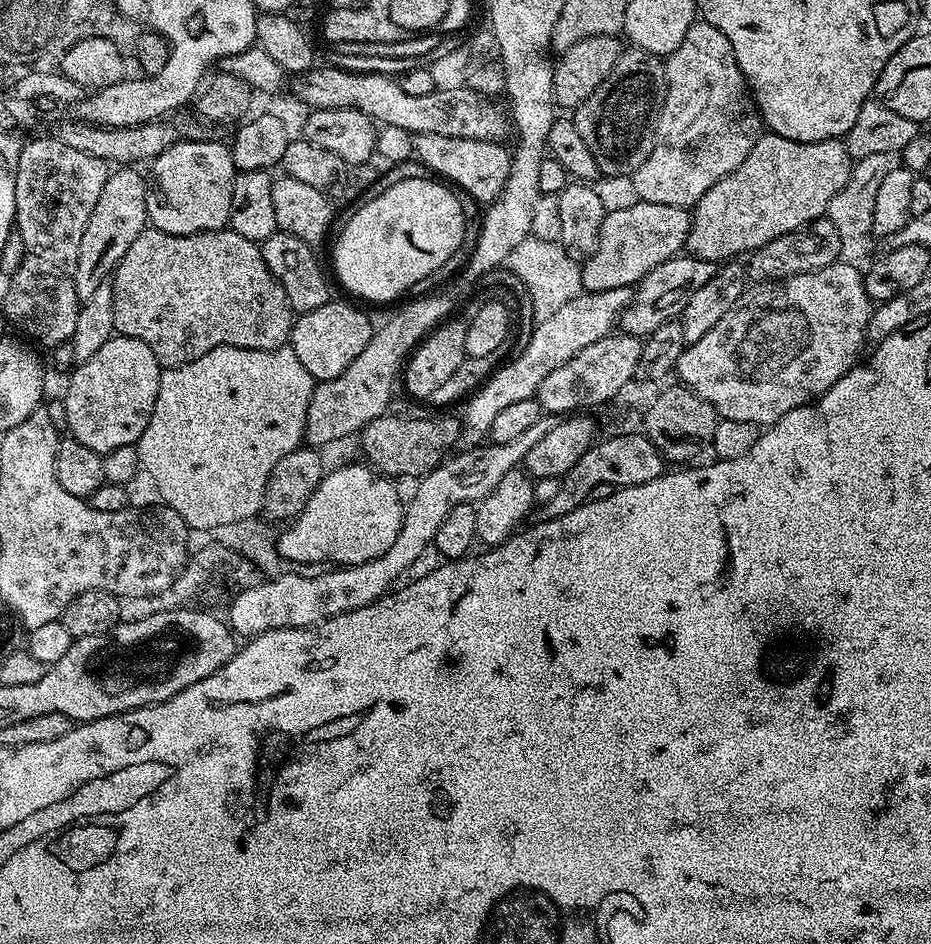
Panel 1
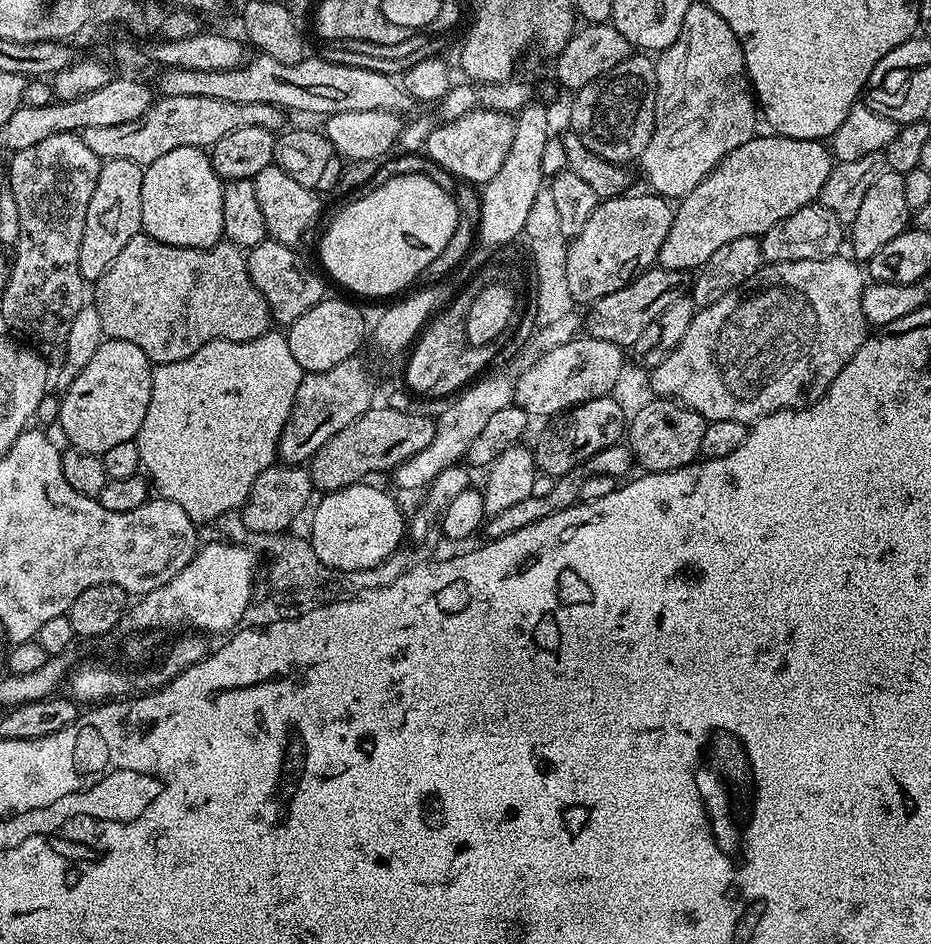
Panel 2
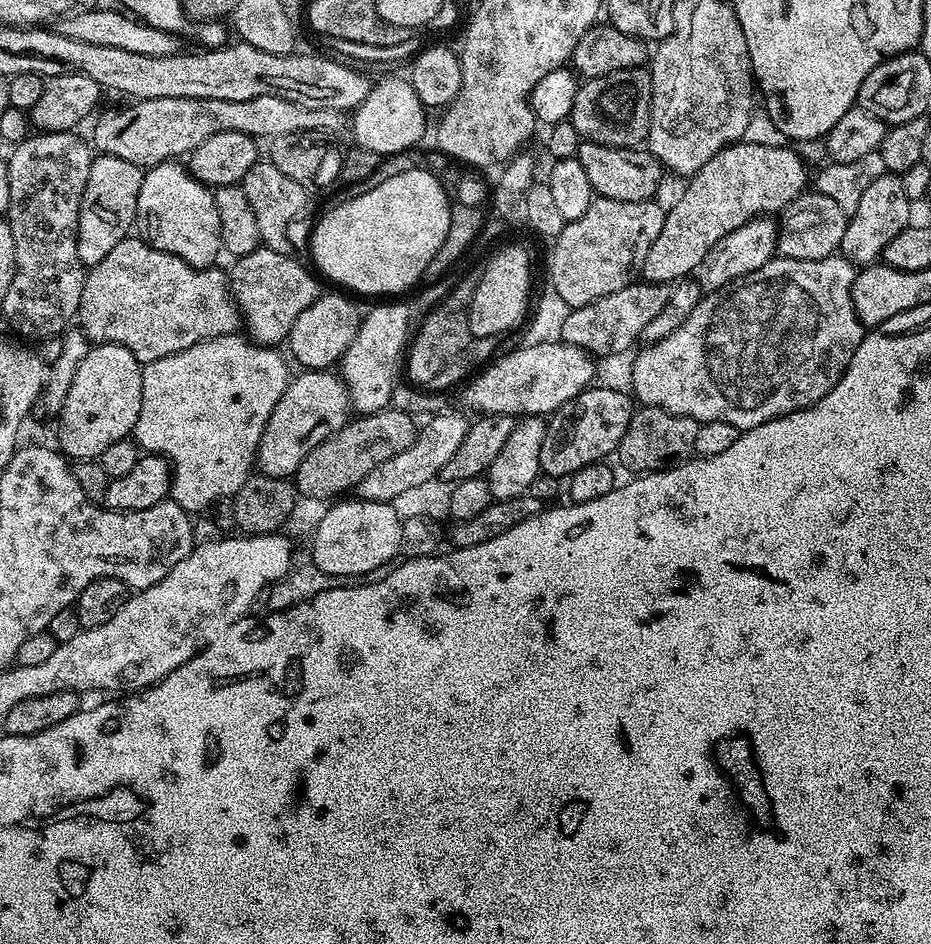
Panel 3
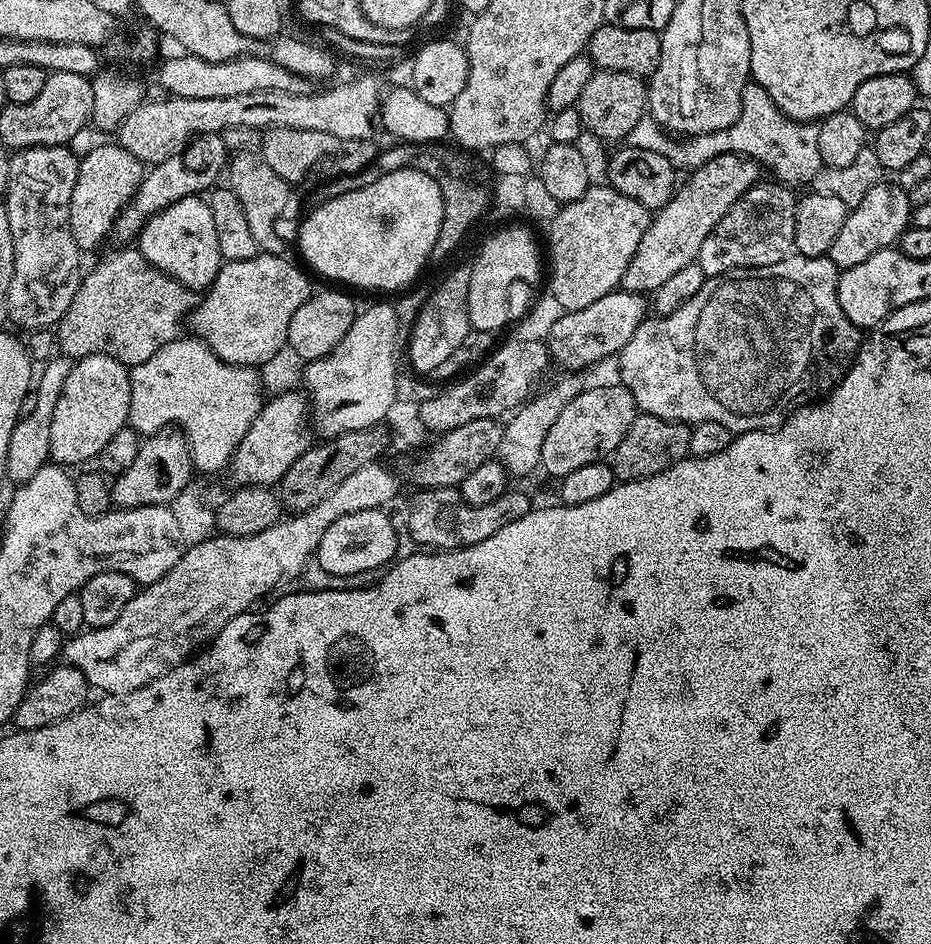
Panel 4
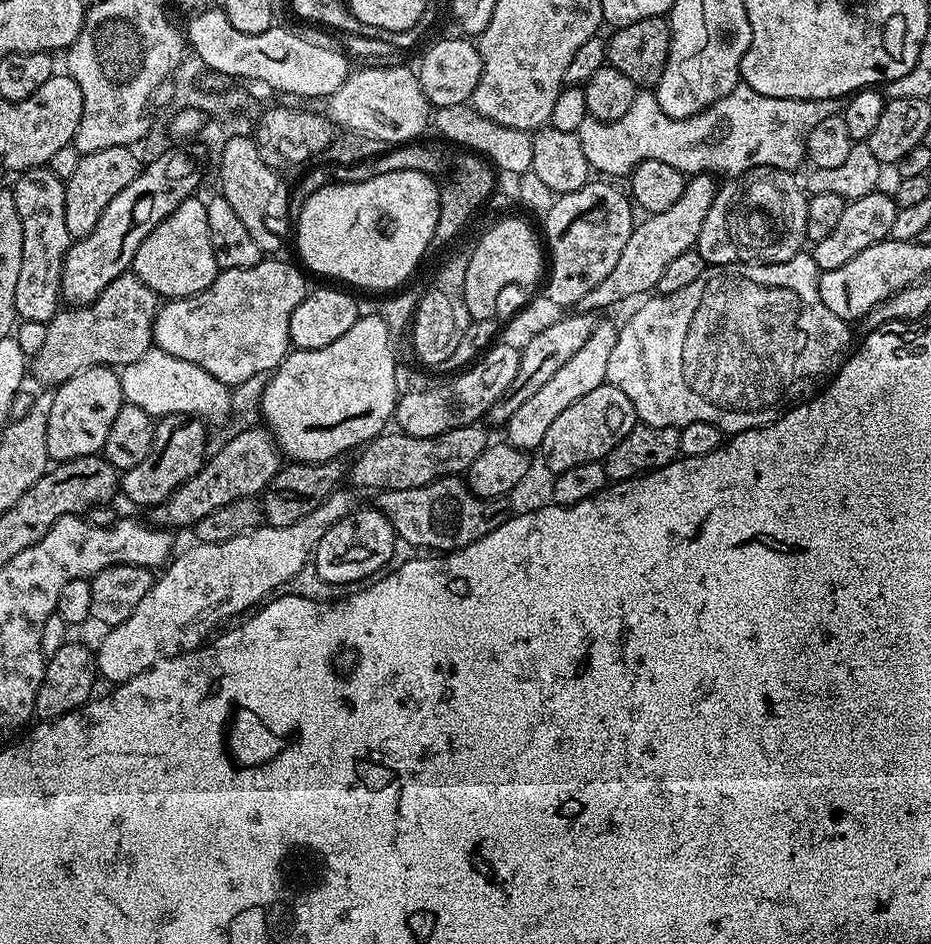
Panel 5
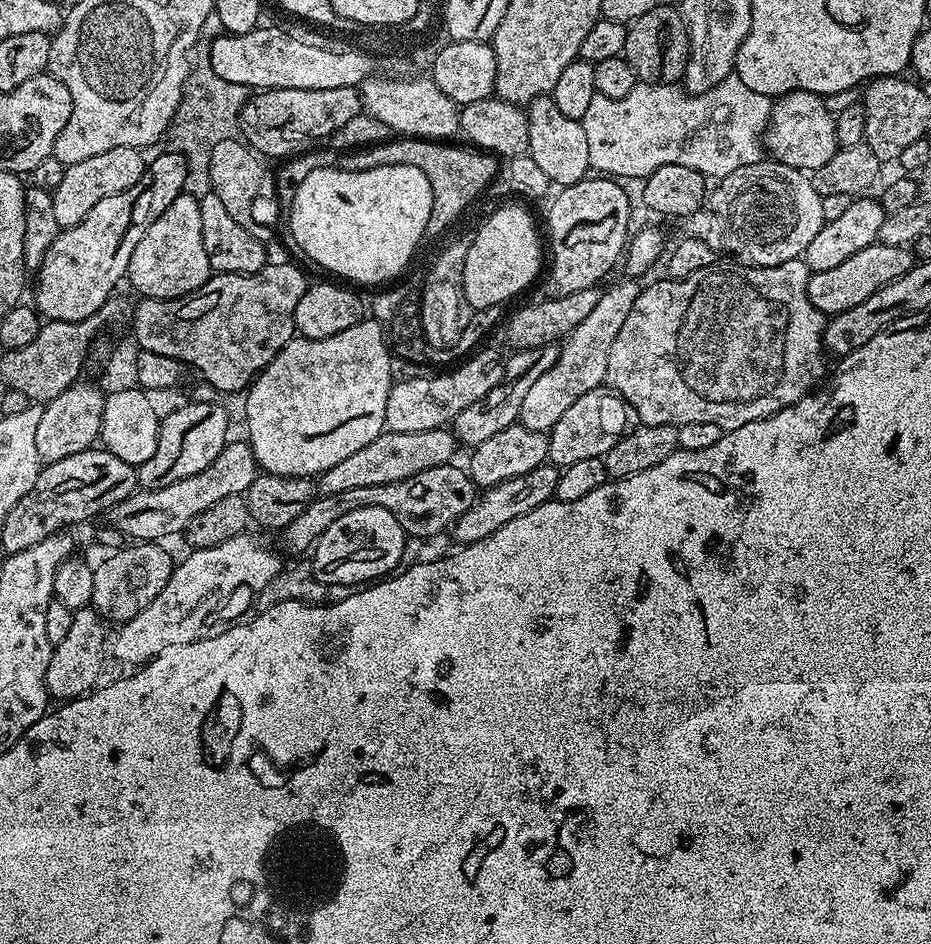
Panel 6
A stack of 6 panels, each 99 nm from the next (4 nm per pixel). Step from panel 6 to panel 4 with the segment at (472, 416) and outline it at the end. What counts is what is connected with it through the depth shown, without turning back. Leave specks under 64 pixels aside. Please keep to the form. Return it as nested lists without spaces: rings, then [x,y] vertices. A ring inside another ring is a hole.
[[[617,290],[598,298],[598,302],[590,302],[590,306],[582,306],[582,310],[565,312],[564,316],[555,322],[550,330],[546,343],[548,345],[548,355],[553,365],[561,364],[564,370],[580,370],[576,368],[586,368],[590,364],[596,364],[599,360],[604,360],[607,356],[615,357],[634,338],[634,330],[646,319],[646,300],[639,292],[625,292]]]

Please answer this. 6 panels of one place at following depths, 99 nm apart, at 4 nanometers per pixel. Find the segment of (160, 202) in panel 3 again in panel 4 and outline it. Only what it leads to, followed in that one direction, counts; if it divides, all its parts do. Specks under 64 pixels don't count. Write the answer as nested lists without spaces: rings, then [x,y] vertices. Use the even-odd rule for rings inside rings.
[[[199,195],[182,198],[149,218],[138,237],[138,247],[146,262],[150,262],[159,272],[164,272],[193,290],[207,290],[216,280],[222,263],[218,250],[218,233],[214,231],[214,217],[210,214],[207,199]]]

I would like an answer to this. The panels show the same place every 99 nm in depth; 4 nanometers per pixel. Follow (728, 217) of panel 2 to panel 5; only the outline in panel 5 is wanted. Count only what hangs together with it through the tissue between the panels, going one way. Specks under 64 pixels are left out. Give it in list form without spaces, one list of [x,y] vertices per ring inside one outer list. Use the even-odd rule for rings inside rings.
[[[693,175],[684,185],[682,198],[678,198],[678,202],[670,206],[670,210],[645,215],[645,220],[633,227],[626,242],[626,250],[622,250],[622,258],[618,258],[618,266],[614,266],[614,270],[594,290],[590,290],[586,298],[580,300],[579,311],[592,314],[595,313],[595,308],[608,308],[611,304],[620,304],[623,300],[630,299],[631,296],[643,297],[651,293],[668,267],[695,249],[702,222],[706,222],[706,214],[710,214],[717,189],[717,181],[711,175]]]

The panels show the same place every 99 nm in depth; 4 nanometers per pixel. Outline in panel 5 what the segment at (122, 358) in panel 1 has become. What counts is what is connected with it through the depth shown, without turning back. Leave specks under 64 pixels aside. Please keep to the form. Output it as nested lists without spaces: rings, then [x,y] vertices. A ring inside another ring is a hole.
[[[112,366],[82,370],[82,374],[74,374],[74,378],[59,385],[52,392],[50,418],[46,422],[49,461],[77,460],[103,453],[114,418],[118,418],[118,410],[125,402],[120,373]]]

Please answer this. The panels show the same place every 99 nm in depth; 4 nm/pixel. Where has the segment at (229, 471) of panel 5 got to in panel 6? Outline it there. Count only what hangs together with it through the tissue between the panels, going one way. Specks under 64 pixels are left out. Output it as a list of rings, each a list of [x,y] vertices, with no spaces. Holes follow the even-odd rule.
[[[243,439],[235,440],[225,444],[218,458],[214,458],[206,470],[198,470],[198,474],[190,474],[190,478],[170,482],[170,486],[133,492],[108,509],[107,523],[132,542],[164,542],[167,536],[179,537],[190,518],[202,514],[202,510],[214,506],[214,502],[231,496],[243,496],[250,482],[254,482],[258,475],[258,465],[252,447]]]

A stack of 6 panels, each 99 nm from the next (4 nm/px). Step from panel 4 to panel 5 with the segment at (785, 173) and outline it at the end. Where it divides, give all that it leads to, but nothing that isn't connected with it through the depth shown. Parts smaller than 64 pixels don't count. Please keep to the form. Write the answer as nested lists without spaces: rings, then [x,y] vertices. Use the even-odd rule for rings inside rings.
[[[736,84],[734,90],[711,104],[706,110],[688,119],[672,119],[657,102],[655,93],[644,90],[637,93],[630,110],[620,119],[605,121],[588,117],[583,120],[577,136],[583,153],[586,154],[591,169],[612,176],[629,175],[643,161],[660,161],[674,166],[686,176],[711,174],[731,178],[741,176],[754,168],[774,168],[784,171],[797,171],[807,153],[807,136],[830,117],[839,115],[844,109],[845,101],[838,99],[782,99],[770,98],[758,94],[749,84]]]

